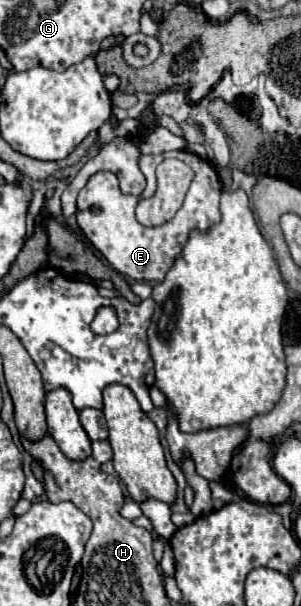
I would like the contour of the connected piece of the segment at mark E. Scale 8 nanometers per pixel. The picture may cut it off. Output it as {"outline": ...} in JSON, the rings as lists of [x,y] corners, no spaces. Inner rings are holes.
{"outline":[[[167,151],[157,157],[143,155],[139,159],[139,167],[147,179],[147,187],[141,195],[123,195],[117,187],[117,177],[109,171],[99,171],[99,173],[91,175],[87,185],[79,191],[75,215],[77,215],[77,225],[81,227],[85,237],[113,265],[113,269],[117,269],[119,273],[123,273],[135,281],[159,283],[161,279],[165,279],[169,267],[173,267],[177,255],[181,255],[185,243],[189,241],[189,233],[191,231],[209,231],[209,227],[213,227],[213,223],[221,221],[221,213],[219,213],[221,181],[219,181],[219,175],[215,173],[213,165],[209,161],[197,157],[191,151]],[[167,157],[175,157],[175,159],[181,159],[183,163],[187,163],[195,171],[193,183],[187,191],[183,207],[177,211],[177,215],[171,221],[167,221],[159,227],[143,227],[135,219],[135,207],[141,199],[153,197],[153,193],[157,189],[155,167],[157,167],[157,163],[161,163]]]}

